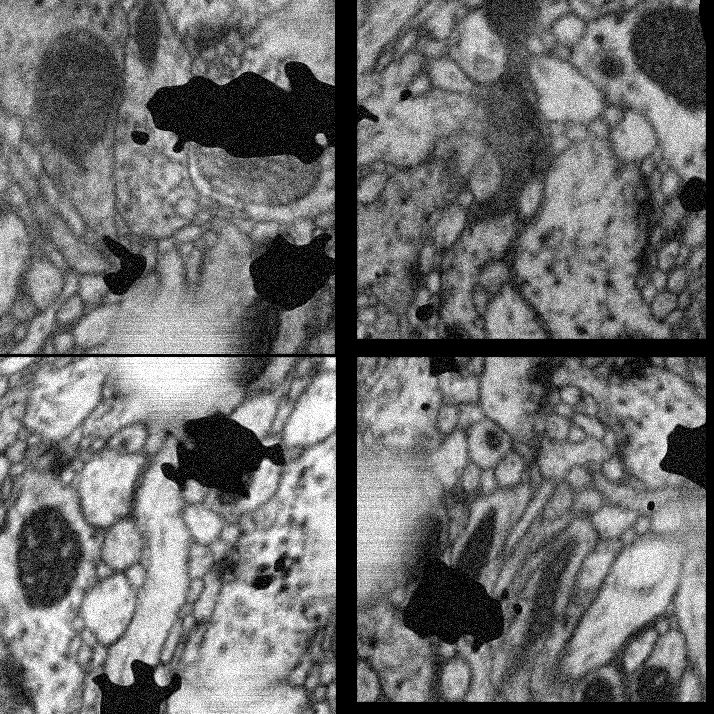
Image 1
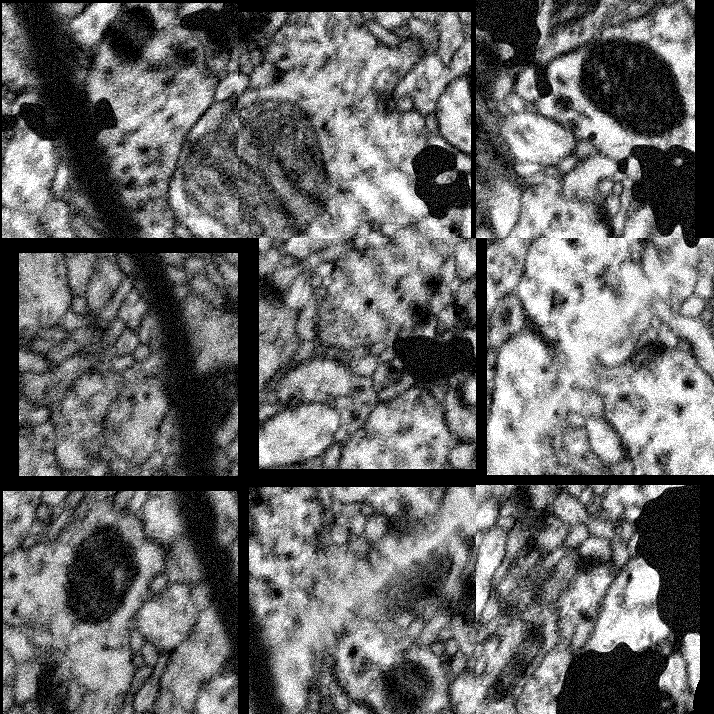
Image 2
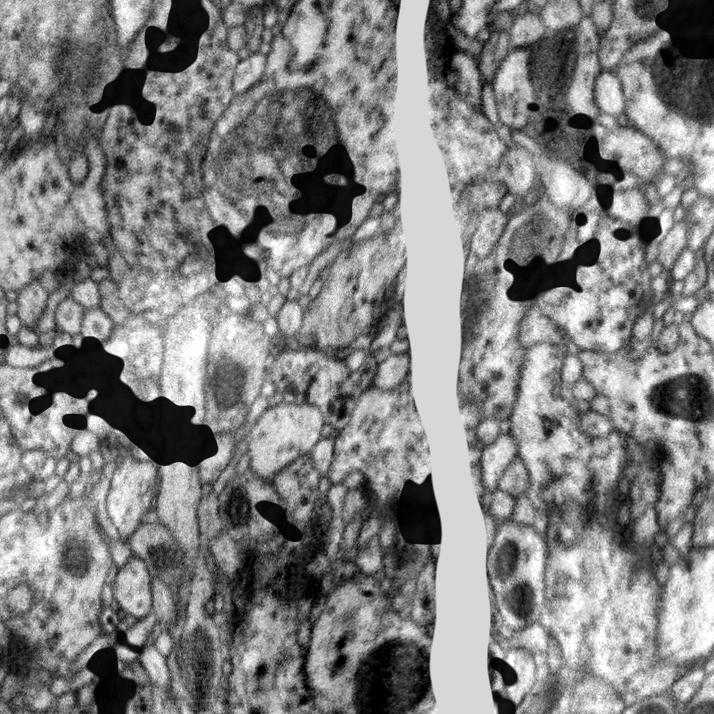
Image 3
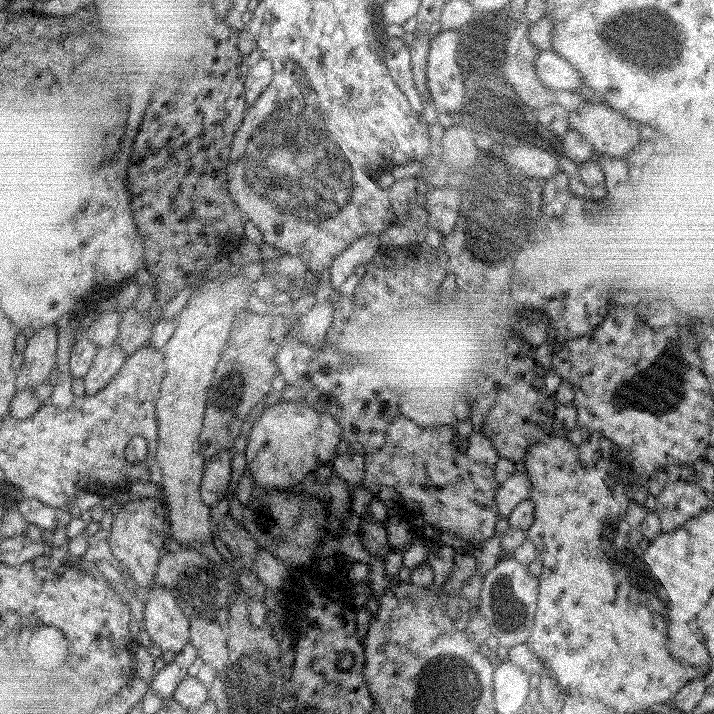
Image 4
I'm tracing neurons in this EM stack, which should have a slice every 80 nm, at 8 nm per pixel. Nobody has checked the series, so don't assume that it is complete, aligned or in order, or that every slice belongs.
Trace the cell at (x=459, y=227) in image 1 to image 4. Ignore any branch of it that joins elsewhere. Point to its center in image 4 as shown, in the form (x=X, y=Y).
(x=443, y=206)

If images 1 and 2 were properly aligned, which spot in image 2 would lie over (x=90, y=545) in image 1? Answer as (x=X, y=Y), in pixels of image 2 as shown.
(x=152, y=557)

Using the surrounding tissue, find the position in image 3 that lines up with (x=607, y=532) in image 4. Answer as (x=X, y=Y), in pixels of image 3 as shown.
(x=613, y=503)

